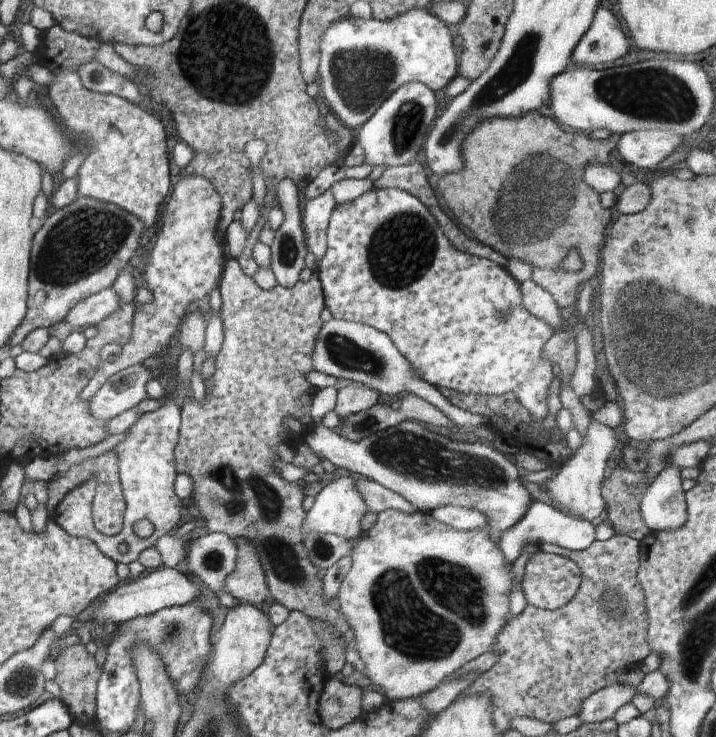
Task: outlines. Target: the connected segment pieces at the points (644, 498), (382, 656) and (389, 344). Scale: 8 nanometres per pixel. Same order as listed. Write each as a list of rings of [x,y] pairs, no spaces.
[[[665,466],[641,496],[640,514],[650,531],[674,532],[686,524],[687,504],[680,470]]]
[[[384,510],[377,513],[376,522],[372,528],[362,531],[362,538],[356,544],[352,553],[352,562],[348,574],[344,577],[337,592],[339,610],[346,616],[346,622],[354,630],[356,636],[356,650],[364,662],[366,676],[382,688],[382,692],[388,700],[406,700],[422,696],[424,692],[433,690],[442,680],[447,679],[458,668],[464,667],[471,660],[492,648],[497,633],[503,628],[511,617],[510,592],[514,588],[514,572],[512,564],[508,564],[500,550],[489,538],[486,528],[476,530],[456,530],[452,526],[446,526],[438,522],[430,512],[416,511],[412,514],[402,514],[400,510]]]
[[[334,318],[323,322],[322,328],[318,331],[318,338],[314,342],[311,362],[314,371],[332,376],[342,383],[362,383],[372,390],[377,390],[379,394],[388,394],[388,396],[410,395],[422,398],[439,408],[440,412],[446,414],[446,418],[454,422],[458,428],[469,429],[483,426],[495,434],[494,426],[504,424],[504,420],[498,414],[484,418],[480,414],[472,414],[450,404],[448,399],[440,394],[438,387],[430,384],[428,380],[425,380],[425,376],[410,366],[410,362],[400,354],[387,334],[359,322]]]

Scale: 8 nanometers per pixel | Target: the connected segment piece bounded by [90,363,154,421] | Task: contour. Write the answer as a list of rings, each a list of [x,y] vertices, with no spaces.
[[[146,364],[130,366],[113,374],[90,398],[90,414],[110,420],[146,399],[146,384],[154,378]]]

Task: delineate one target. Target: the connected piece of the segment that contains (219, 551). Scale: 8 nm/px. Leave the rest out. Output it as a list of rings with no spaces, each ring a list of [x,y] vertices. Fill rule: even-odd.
[[[209,533],[191,540],[184,560],[188,564],[188,573],[198,576],[226,608],[247,603],[235,599],[224,586],[224,580],[236,570],[237,554],[236,539],[224,533]]]

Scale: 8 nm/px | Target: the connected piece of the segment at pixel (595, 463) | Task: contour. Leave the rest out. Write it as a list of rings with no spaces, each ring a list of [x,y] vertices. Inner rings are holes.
[[[592,419],[590,428],[586,430],[586,436],[584,436],[580,448],[576,450],[573,457],[567,460],[554,478],[548,478],[539,484],[540,487],[546,486],[544,493],[555,504],[556,510],[587,521],[594,520],[602,514],[602,510],[607,506],[604,497],[601,495],[601,484],[609,473],[607,462],[617,442],[616,432],[613,428]]]

